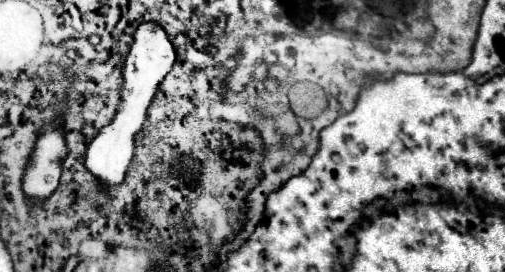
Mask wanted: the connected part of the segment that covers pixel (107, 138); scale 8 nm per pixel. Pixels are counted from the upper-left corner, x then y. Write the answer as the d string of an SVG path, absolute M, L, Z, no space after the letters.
M144 22L134 32L134 42L130 48L130 54L126 58L124 66L124 88L122 88L122 102L120 108L112 120L112 124L104 126L100 134L90 142L86 152L86 168L100 180L102 186L114 186L120 184L126 176L126 170L134 156L134 136L142 130L146 110L150 100L156 94L158 84L164 80L164 76L170 72L170 68L176 62L176 52L172 42L168 40L166 32L150 22Z

